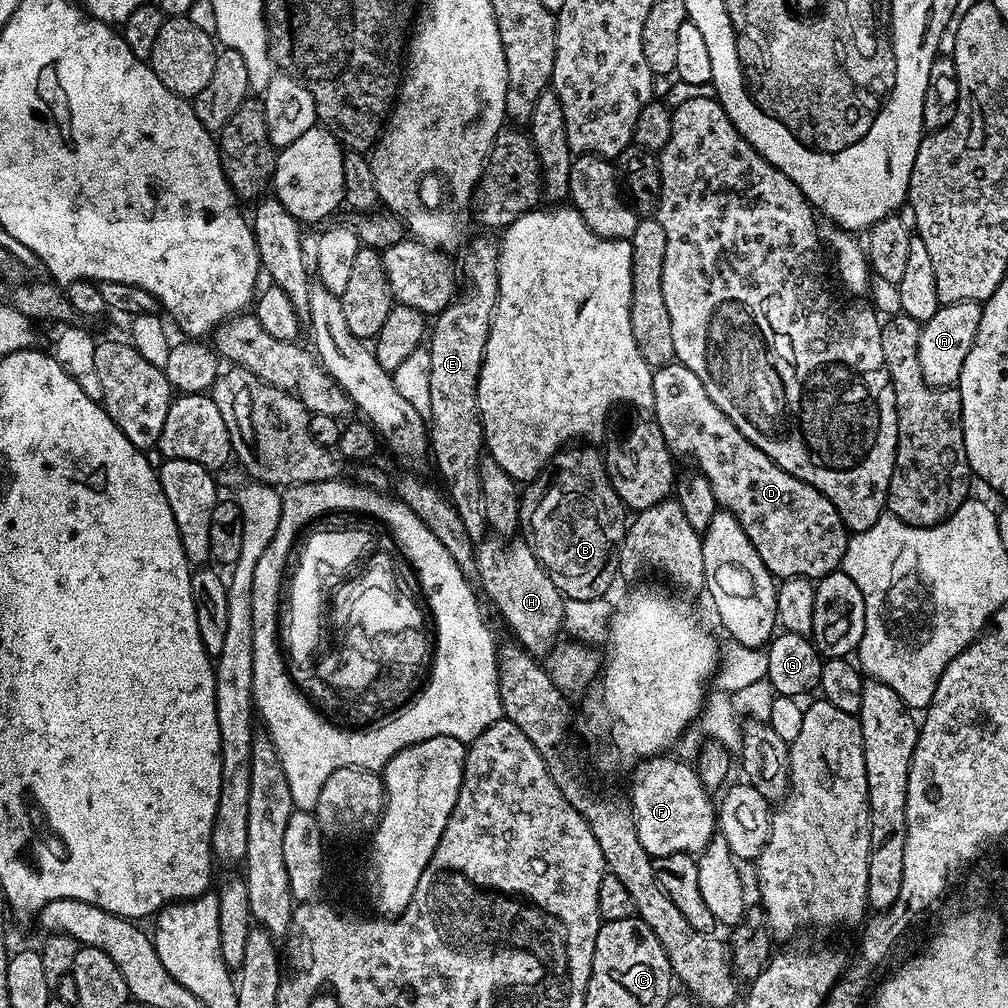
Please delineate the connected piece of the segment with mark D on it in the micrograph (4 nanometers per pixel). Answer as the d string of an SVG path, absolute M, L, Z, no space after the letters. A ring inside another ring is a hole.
M678 362L667 364L653 371L652 385L654 406L650 412L658 430L662 430L662 438L666 438L666 446L673 457L693 456L696 459L693 460L695 467L706 474L717 505L738 520L746 538L750 538L754 550L758 550L758 558L762 558L773 577L806 576L815 582L843 565L850 533L844 527L844 519L838 510L834 510L830 498L779 468L769 456L758 450L758 446L750 443L738 426L734 426L734 422L730 422L730 418L726 418L726 414L714 406L714 398L706 394L706 386L702 386L694 370L686 370L686 366Z

